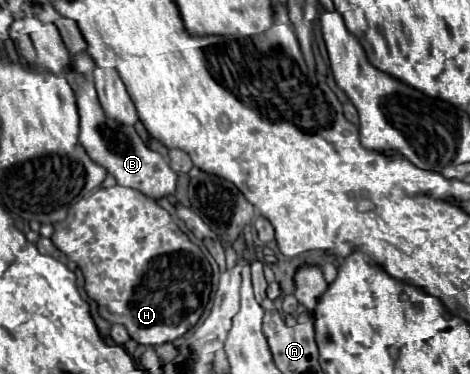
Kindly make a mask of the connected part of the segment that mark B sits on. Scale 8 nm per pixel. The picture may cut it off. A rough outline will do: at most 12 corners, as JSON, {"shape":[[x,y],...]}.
{"shape":[[76,74],[78,142],[120,186],[154,200],[176,172],[132,126],[102,112],[92,78]]}

